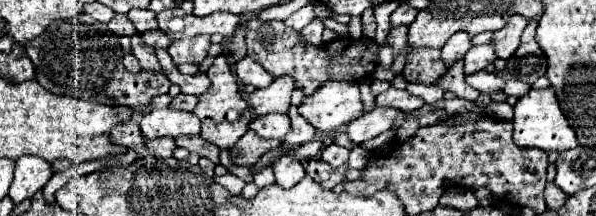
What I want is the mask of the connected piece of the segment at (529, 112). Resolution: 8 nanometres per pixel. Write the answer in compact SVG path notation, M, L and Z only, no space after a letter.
M531 88L519 102L515 104L515 116L513 116L513 142L521 148L539 148L543 152L565 152L577 146L575 132L569 126L565 114L559 108L557 96L551 88L547 90L535 90Z

